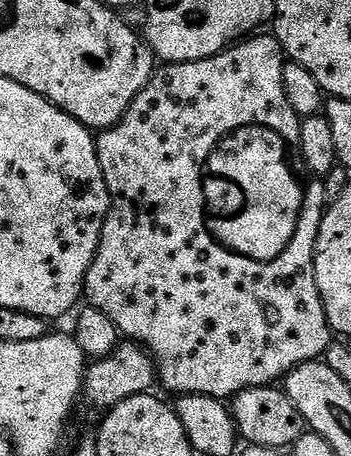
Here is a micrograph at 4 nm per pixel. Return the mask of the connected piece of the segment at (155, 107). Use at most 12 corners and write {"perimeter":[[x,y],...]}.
{"perimeter":[[276,36],[95,137],[88,308],[173,395],[324,358]]}

